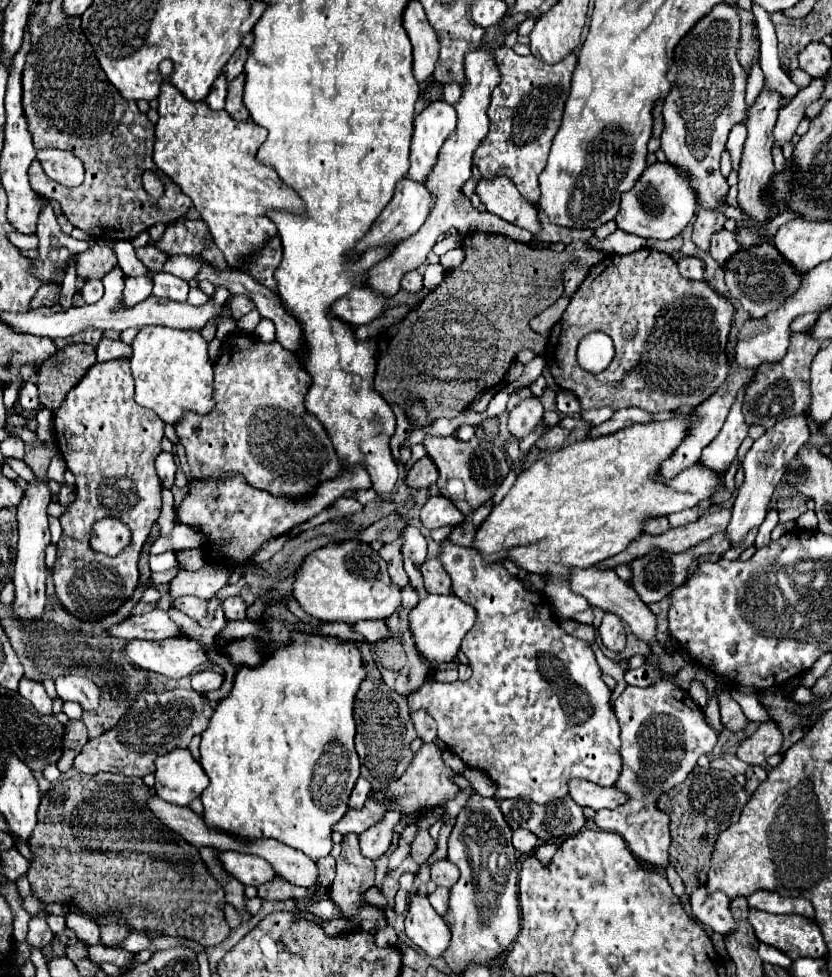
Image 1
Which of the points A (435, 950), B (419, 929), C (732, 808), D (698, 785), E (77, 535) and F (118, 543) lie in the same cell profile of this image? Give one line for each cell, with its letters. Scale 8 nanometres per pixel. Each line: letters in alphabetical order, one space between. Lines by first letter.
A B
C D
E
F

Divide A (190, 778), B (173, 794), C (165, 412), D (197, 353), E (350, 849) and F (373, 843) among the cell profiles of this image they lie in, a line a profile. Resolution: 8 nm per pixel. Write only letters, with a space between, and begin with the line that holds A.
A B
C D
E
F

